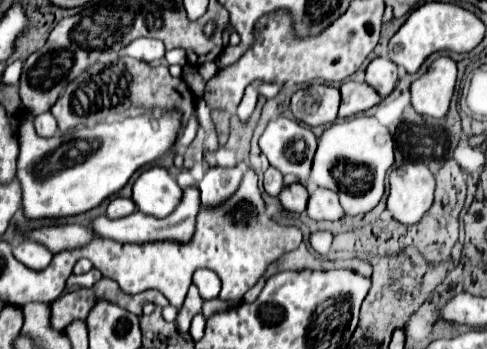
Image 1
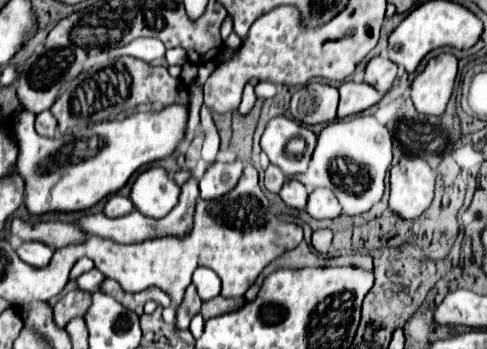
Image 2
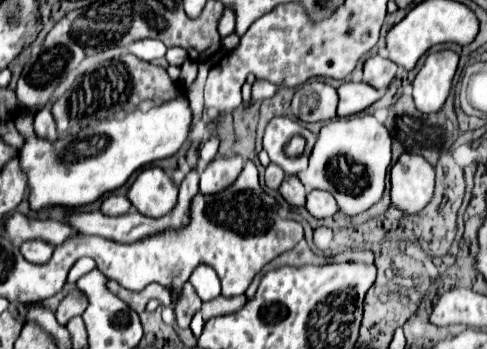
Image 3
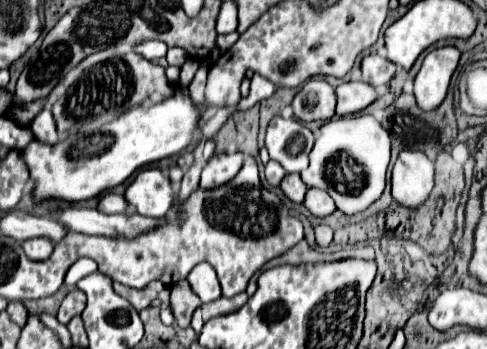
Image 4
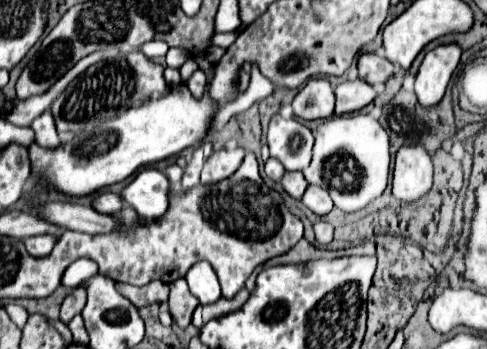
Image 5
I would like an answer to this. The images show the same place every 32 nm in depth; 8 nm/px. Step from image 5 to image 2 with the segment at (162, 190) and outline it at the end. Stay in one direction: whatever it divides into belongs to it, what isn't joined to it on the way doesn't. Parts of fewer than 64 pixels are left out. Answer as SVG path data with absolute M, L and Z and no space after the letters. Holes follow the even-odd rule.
M160 166L140 172L130 190L134 208L150 218L164 218L178 204L178 196L180 186Z

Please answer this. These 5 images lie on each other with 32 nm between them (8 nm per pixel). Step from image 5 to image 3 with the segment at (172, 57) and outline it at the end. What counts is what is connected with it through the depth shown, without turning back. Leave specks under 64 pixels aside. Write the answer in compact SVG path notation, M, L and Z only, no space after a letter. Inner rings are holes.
M168 48L168 52L166 52L168 64L174 64L174 66L182 66L186 62L186 58L188 58L188 54L184 48Z

